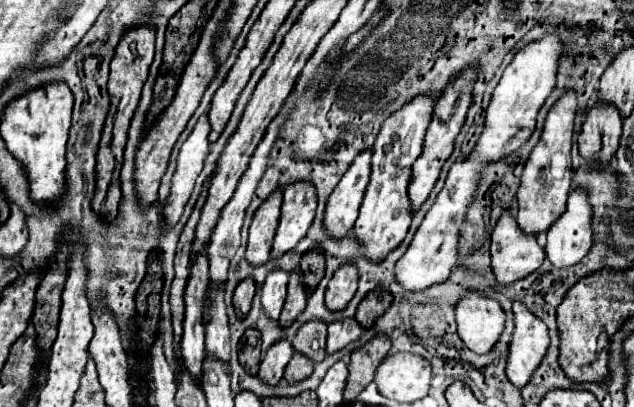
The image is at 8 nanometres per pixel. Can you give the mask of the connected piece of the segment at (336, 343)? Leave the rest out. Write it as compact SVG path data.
M355 319L349 321L335 321L333 325L329 325L329 335L327 335L327 347L325 351L337 353L341 349L345 349L349 343L357 341L361 337L361 325L357 325Z

